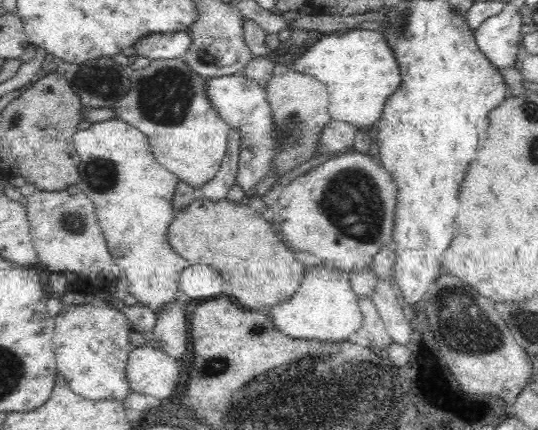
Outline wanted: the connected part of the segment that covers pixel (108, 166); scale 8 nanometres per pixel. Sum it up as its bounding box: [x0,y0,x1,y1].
[72,118,189,313]

